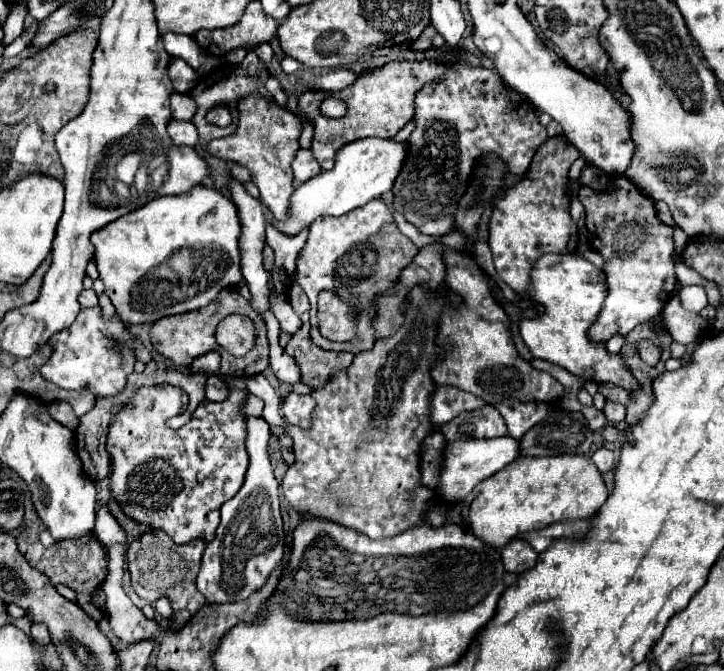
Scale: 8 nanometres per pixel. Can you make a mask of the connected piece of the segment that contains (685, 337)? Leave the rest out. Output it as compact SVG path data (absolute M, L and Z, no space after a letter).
M678 289L666 301L666 307L660 319L664 321L664 327L668 329L672 339L684 345L692 345L700 341L708 329L708 323L698 313L690 313L682 307L678 299Z

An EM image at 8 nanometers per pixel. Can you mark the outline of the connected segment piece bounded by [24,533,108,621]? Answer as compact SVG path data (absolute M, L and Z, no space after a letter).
M84 535L80 539L68 539L68 541L58 541L54 543L52 547L42 547L40 541L32 543L26 553L24 553L26 561L38 569L42 575L46 575L50 579L50 583L58 585L58 583L64 583L68 585L70 589L74 589L78 593L78 605L96 621L102 621L104 619L104 613L98 611L96 607L90 605L90 593L104 581L106 577L106 549L102 547L102 543L92 535Z

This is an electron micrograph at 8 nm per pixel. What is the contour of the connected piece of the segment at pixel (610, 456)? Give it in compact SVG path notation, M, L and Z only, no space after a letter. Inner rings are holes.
M600 447L600 449L594 451L592 461L596 463L596 467L598 467L602 473L606 473L606 471L610 471L610 469L614 467L614 453L612 453L610 449Z

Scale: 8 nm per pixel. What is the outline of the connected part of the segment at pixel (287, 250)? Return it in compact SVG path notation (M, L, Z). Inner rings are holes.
M270 223L266 225L266 243L274 249L276 261L274 261L274 283L276 291L286 297L286 289L290 289L290 283L294 283L294 271L296 271L296 257L300 249L306 243L308 229L304 229L296 237L282 235L276 227Z

